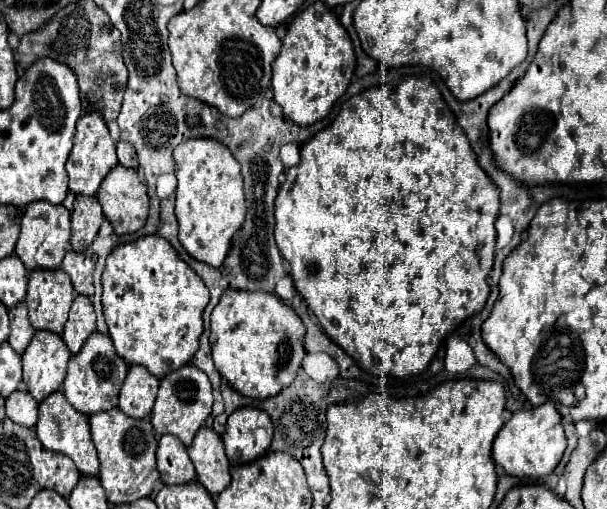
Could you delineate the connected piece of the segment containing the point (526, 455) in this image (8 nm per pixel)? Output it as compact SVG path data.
M552 402L536 408L518 410L504 424L492 446L492 460L510 476L520 478L542 478L548 476L560 462L566 450L566 438L562 430L562 416Z

